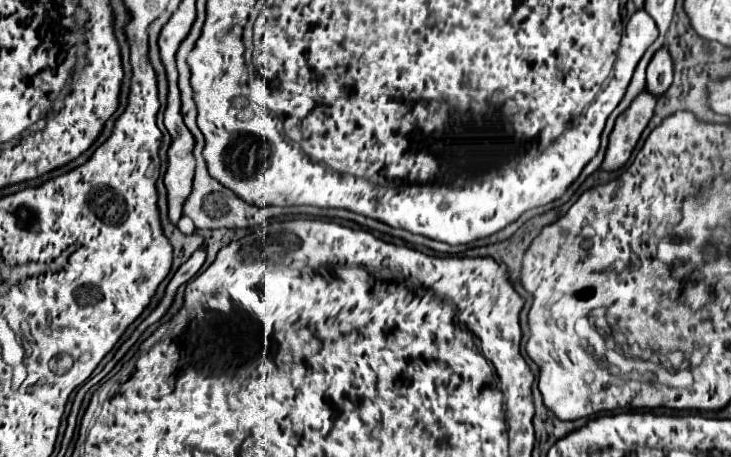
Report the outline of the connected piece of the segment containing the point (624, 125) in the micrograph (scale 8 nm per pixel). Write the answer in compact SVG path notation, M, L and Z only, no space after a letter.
M642 91L630 105L630 109L618 117L612 133L610 133L610 145L606 149L606 157L600 165L602 171L616 171L626 165L626 161L632 155L632 149L636 147L642 131L646 129L652 113L654 113L656 97L648 91Z

